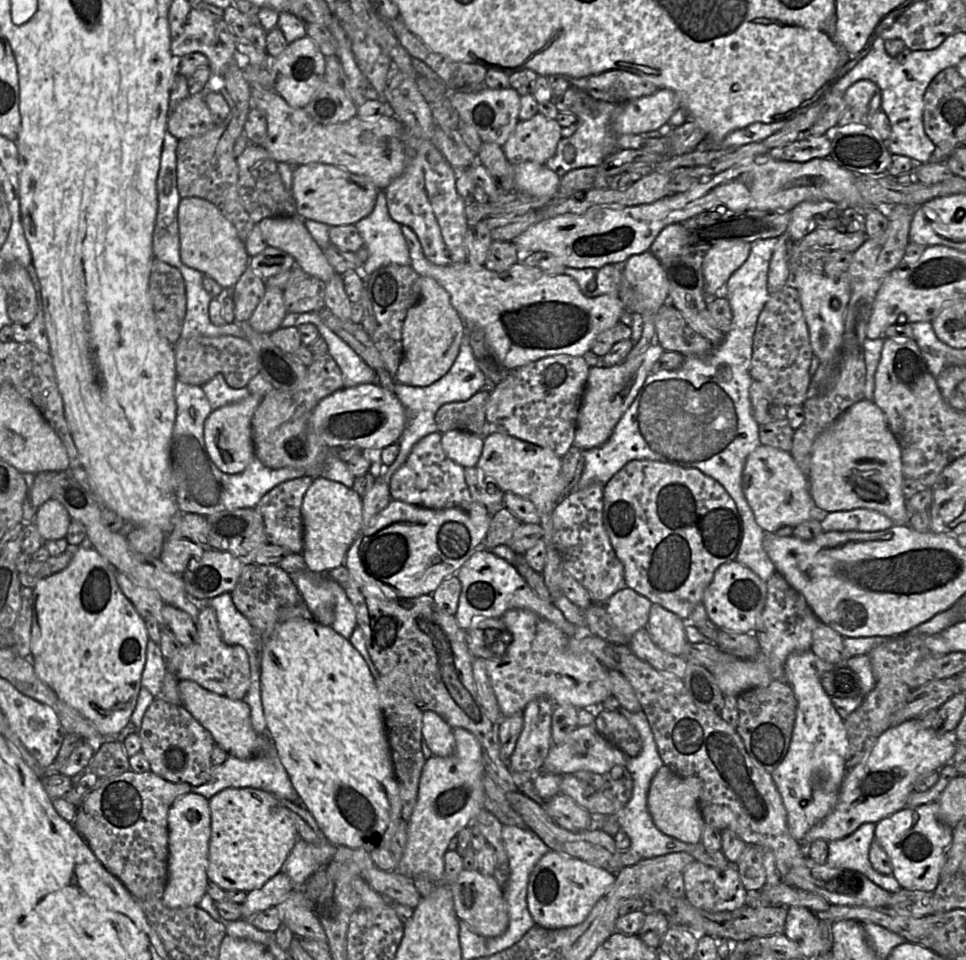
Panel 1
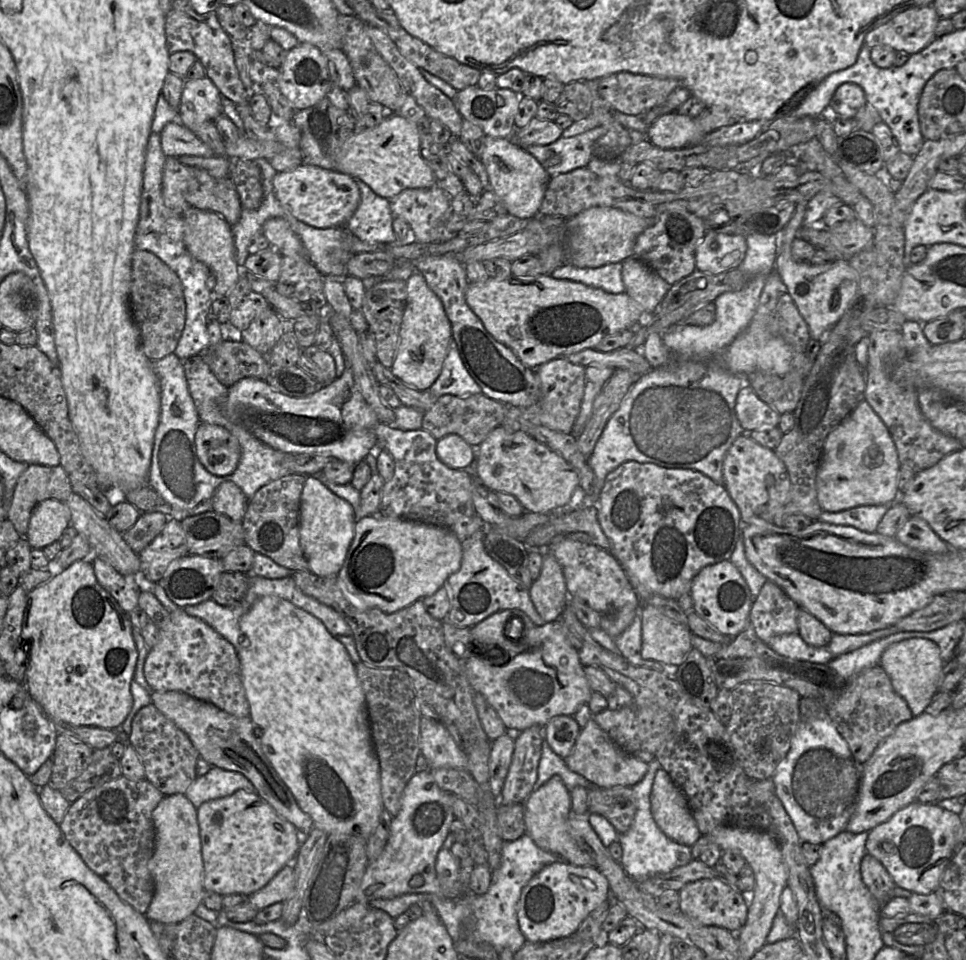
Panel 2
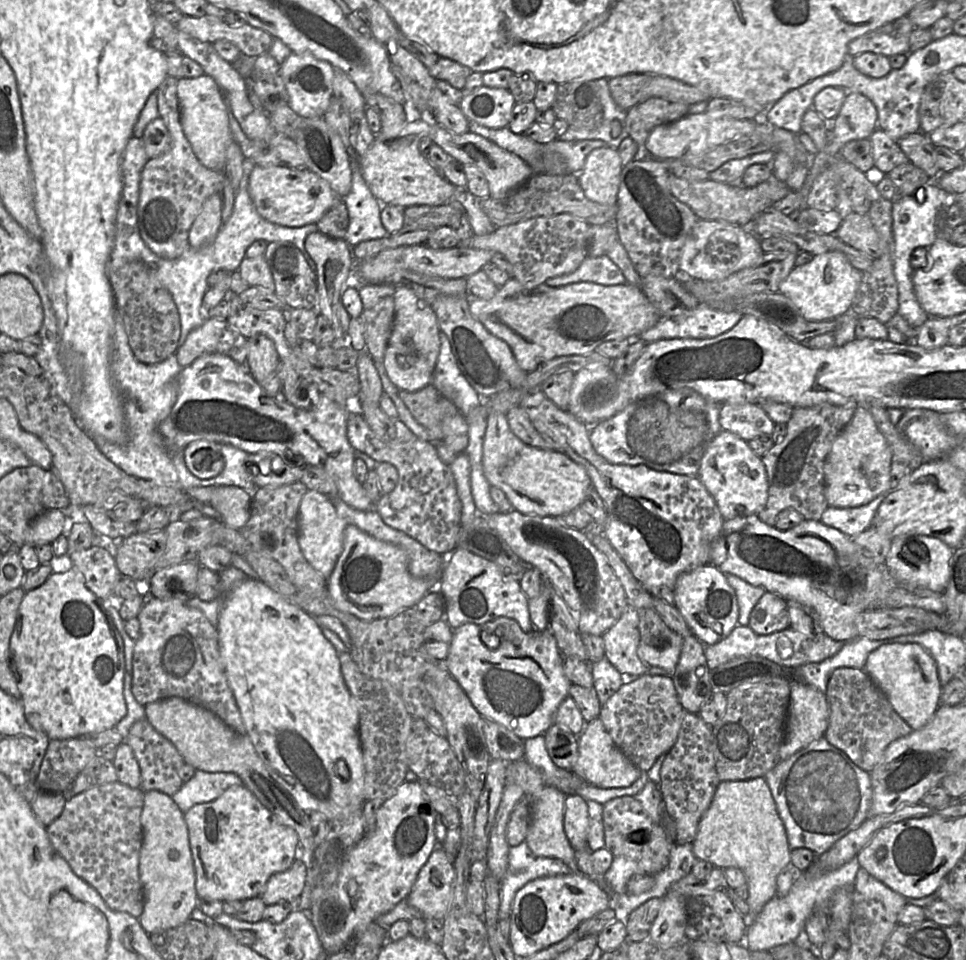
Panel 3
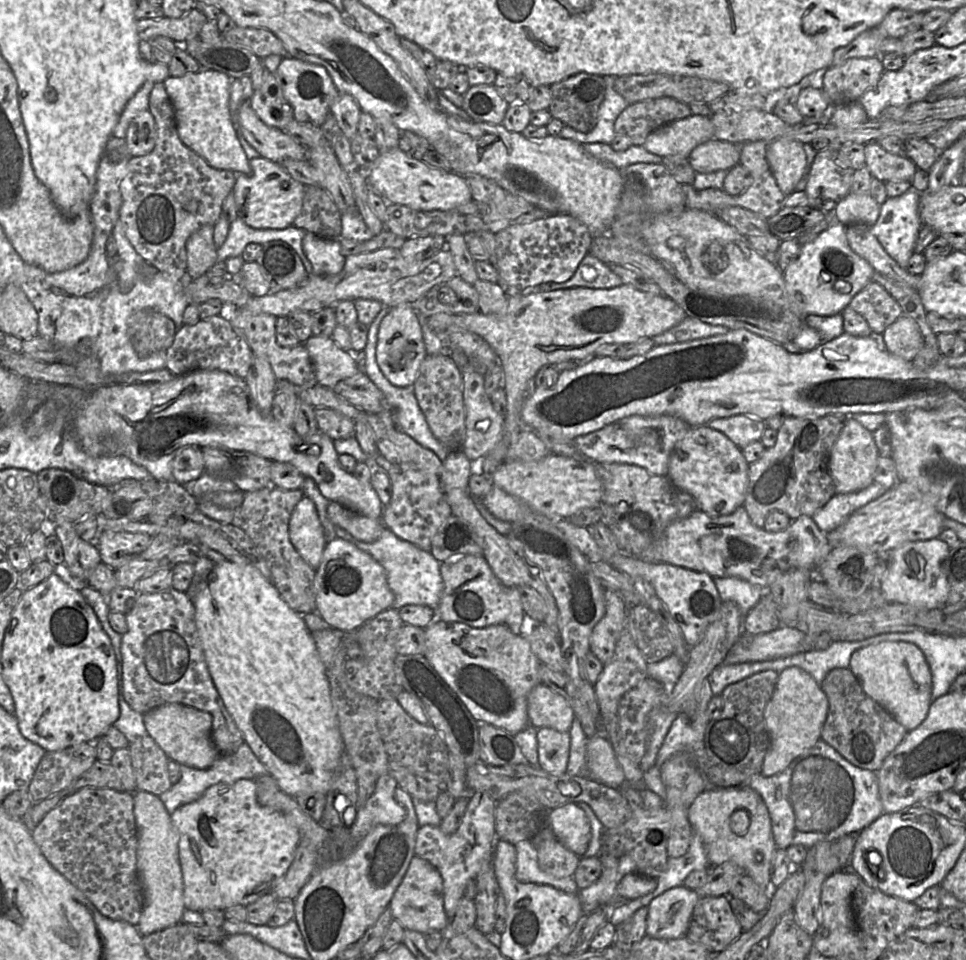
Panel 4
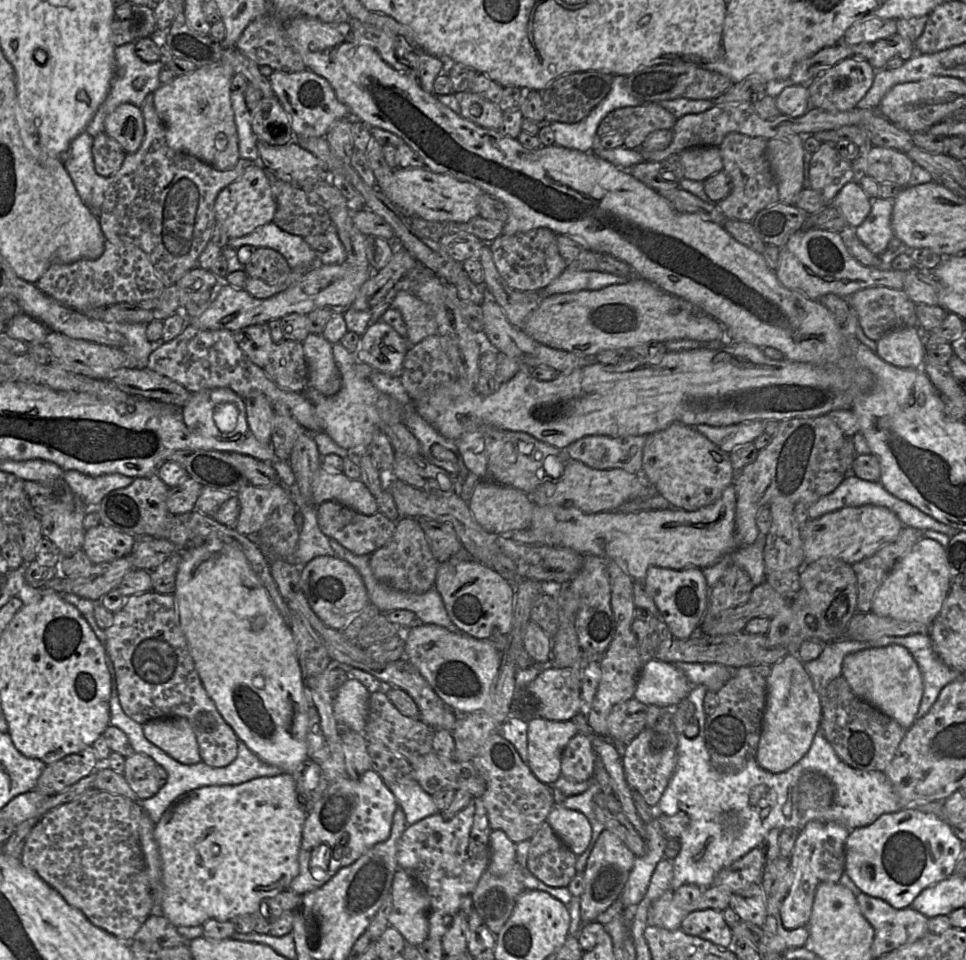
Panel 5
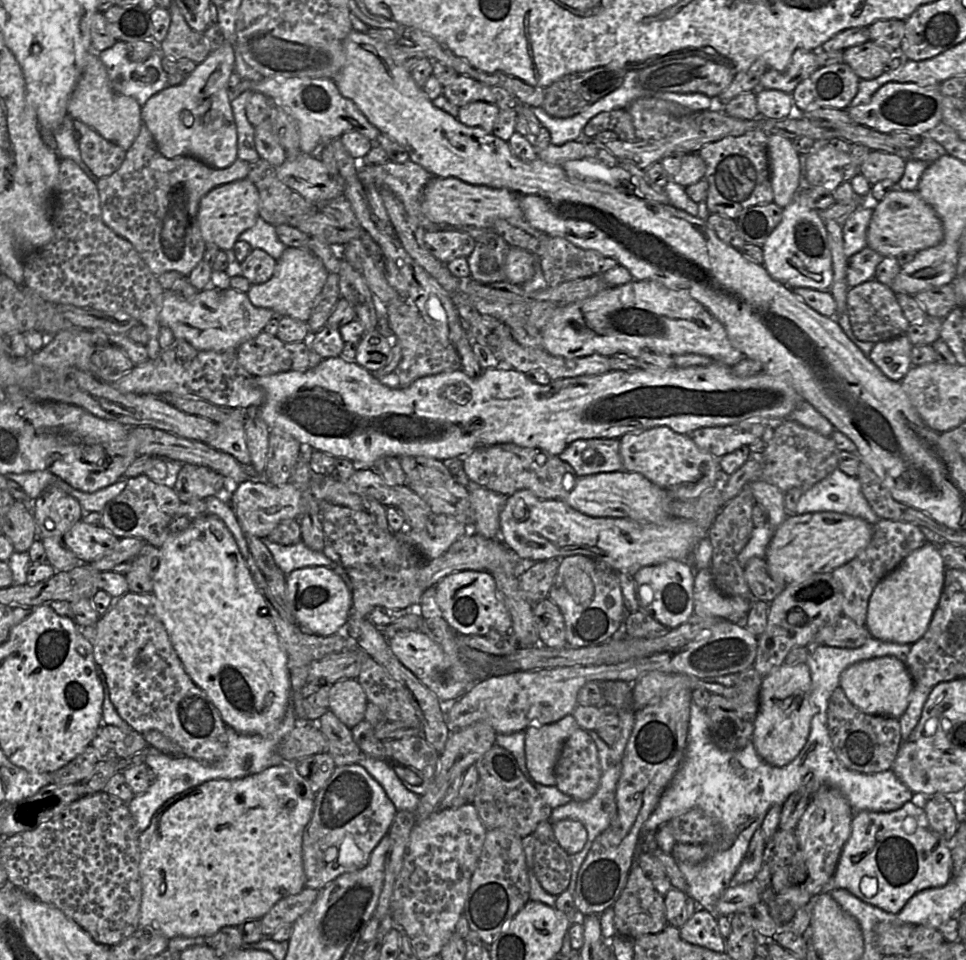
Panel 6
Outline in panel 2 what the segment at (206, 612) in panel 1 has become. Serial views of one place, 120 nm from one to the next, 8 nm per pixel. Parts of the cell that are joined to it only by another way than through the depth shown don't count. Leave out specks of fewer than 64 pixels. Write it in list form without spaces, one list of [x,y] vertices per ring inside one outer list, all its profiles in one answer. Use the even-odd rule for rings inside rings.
[[[183,608],[172,611],[169,622],[157,627],[159,642],[150,649],[144,663],[144,676],[153,691],[181,691],[235,717],[249,716],[240,661],[231,643],[206,622],[186,614]]]

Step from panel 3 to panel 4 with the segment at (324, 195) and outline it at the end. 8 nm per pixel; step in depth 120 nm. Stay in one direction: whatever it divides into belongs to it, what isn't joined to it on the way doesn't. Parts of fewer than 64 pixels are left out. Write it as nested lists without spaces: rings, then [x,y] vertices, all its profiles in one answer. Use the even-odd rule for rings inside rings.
[[[264,157],[249,160],[250,174],[238,174],[232,193],[237,216],[255,229],[282,229],[291,226],[300,214],[305,185],[288,173],[281,163]]]

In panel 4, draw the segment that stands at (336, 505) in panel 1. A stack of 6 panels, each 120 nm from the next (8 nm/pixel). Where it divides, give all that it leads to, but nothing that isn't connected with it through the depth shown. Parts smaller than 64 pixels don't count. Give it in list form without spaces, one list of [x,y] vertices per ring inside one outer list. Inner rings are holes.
[[[304,496],[295,506],[289,523],[290,539],[313,569],[321,563],[327,541],[314,502]]]

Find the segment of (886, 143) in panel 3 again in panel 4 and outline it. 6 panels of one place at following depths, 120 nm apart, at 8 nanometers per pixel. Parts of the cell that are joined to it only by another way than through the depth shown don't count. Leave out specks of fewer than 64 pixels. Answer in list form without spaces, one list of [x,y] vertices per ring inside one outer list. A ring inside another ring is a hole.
[[[877,142],[865,144],[865,162],[872,177],[882,182],[912,181],[916,165],[906,156],[888,152]]]

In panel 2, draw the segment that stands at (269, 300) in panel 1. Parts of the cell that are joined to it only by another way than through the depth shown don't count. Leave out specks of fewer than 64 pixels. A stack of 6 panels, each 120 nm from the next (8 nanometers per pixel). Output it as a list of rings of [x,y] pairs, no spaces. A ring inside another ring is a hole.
[[[271,307],[262,312],[242,331],[240,340],[262,355],[266,355],[276,345],[281,335],[281,316]]]

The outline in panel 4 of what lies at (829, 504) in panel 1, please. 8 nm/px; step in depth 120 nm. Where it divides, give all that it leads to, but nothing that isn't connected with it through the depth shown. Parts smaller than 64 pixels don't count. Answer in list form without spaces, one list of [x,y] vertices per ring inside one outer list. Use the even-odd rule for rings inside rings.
[[[849,417],[833,446],[829,460],[829,471],[835,484],[836,493],[859,491],[875,482],[874,477],[879,456],[872,432],[857,420]]]

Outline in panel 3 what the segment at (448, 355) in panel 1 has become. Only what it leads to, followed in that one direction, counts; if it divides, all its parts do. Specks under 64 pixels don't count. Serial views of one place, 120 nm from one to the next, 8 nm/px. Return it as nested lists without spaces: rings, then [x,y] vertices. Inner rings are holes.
[[[408,284],[399,285],[392,295],[395,317],[383,358],[388,378],[400,390],[418,391],[431,383],[440,351],[440,333],[432,306],[418,298]]]

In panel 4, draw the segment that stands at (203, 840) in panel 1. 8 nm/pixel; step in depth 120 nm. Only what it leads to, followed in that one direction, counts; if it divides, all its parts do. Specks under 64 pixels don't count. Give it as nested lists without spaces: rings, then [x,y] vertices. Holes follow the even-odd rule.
[[[136,790],[133,797],[137,828],[137,873],[144,896],[137,928],[145,936],[181,923],[186,908],[178,853],[179,835],[171,822],[171,814],[158,795]]]

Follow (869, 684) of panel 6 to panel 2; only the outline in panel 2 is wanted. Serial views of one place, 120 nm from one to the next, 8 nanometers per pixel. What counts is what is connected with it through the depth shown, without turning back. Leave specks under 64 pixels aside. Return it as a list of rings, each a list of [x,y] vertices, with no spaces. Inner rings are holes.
[[[911,638],[891,644],[879,661],[879,666],[888,674],[893,689],[906,701],[913,716],[924,713],[937,692],[943,664],[939,646],[924,638]]]

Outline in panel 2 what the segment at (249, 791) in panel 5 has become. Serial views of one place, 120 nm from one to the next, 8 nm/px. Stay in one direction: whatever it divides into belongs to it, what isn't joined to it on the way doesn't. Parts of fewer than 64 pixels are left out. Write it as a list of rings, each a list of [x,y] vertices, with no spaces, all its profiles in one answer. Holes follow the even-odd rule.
[[[237,790],[231,795],[205,801],[197,808],[197,820],[201,840],[201,854],[203,860],[203,887],[206,891],[215,892],[221,896],[228,894],[241,894],[245,897],[260,890],[267,885],[274,876],[287,864],[292,864],[301,845],[301,836],[297,828],[288,820],[280,816],[255,790],[250,793],[246,790]]]

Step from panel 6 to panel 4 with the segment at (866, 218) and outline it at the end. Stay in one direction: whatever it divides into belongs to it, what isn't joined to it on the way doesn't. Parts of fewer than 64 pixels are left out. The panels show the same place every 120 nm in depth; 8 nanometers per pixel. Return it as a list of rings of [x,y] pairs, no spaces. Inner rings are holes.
[[[910,187],[900,196],[888,197],[880,205],[880,214],[877,222],[870,227],[871,232],[879,240],[889,256],[905,269],[909,258],[915,253],[915,244],[923,225],[919,214],[921,195],[922,193]]]

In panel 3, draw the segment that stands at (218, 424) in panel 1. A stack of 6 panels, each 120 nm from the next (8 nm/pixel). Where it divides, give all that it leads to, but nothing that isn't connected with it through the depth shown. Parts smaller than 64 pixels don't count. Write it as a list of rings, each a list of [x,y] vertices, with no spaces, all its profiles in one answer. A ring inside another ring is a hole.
[[[207,440],[191,442],[184,449],[183,456],[188,470],[200,479],[216,477],[225,466],[220,444]]]

